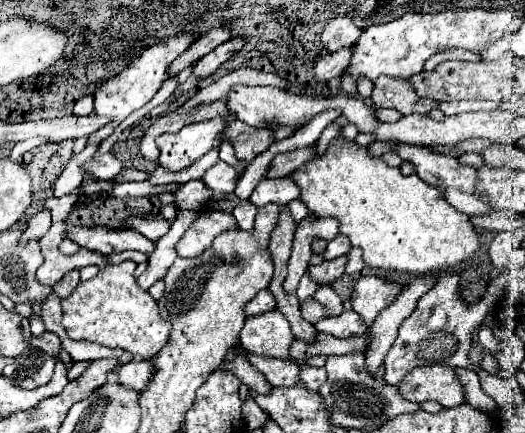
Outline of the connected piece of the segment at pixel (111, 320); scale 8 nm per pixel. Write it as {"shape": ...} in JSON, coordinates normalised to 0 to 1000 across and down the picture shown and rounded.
{"shape":[[[240,600],[194,619],[179,642],[152,651],[145,670],[118,693],[118,753],[137,785],[171,785],[206,804],[232,804],[251,822],[286,827],[316,794],[324,776],[320,739],[301,721],[293,688],[267,670],[255,642],[259,605]]]}

